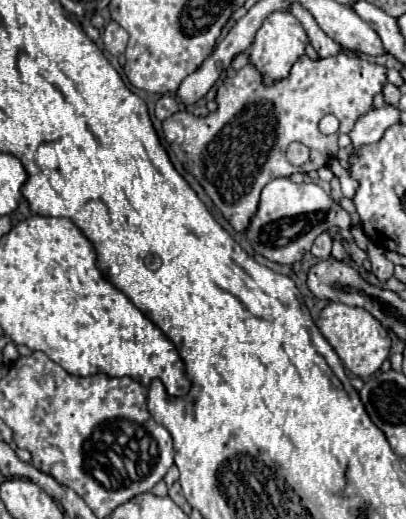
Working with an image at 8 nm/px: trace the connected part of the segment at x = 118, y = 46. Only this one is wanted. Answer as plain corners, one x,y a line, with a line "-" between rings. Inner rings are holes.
110,21
110,23
106,25
106,29
104,29
102,39
104,39
104,47
106,47
108,53
112,53
112,55
118,57
118,55
122,55
122,53
126,51
128,33
126,33
118,23

